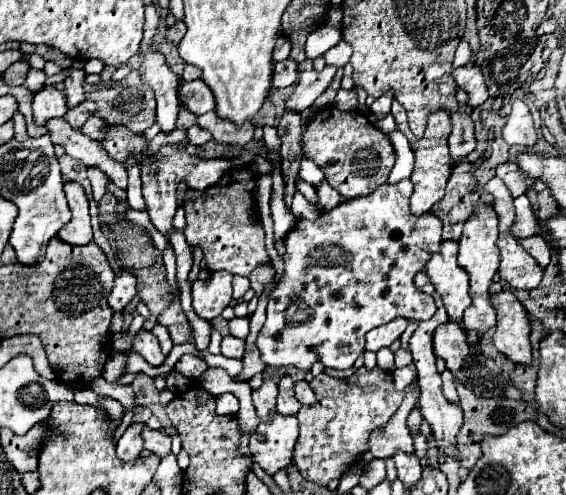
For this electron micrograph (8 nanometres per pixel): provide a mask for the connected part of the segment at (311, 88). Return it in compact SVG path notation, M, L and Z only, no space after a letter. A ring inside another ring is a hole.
M324 66L322 72L316 72L316 70L300 72L298 86L296 86L294 94L288 98L288 102L286 102L286 110L302 112L302 110L310 108L312 102L314 102L314 100L328 88L328 84L332 82L336 70L338 70L336 66Z

